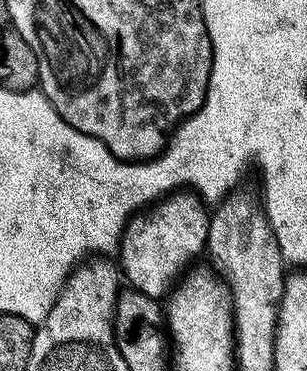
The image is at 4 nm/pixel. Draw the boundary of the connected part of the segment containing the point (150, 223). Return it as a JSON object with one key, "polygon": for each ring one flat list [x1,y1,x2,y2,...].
{"polygon":[[189,192,160,199,150,207,150,210,151,212,144,211,134,215,126,222,125,230,121,234,121,243,117,249,117,257,119,256,117,262,122,277,127,278,137,290,136,293,150,300,159,300,170,293,177,277,187,268,185,266,195,256,202,255,206,249,210,215,204,201,198,195]]}

